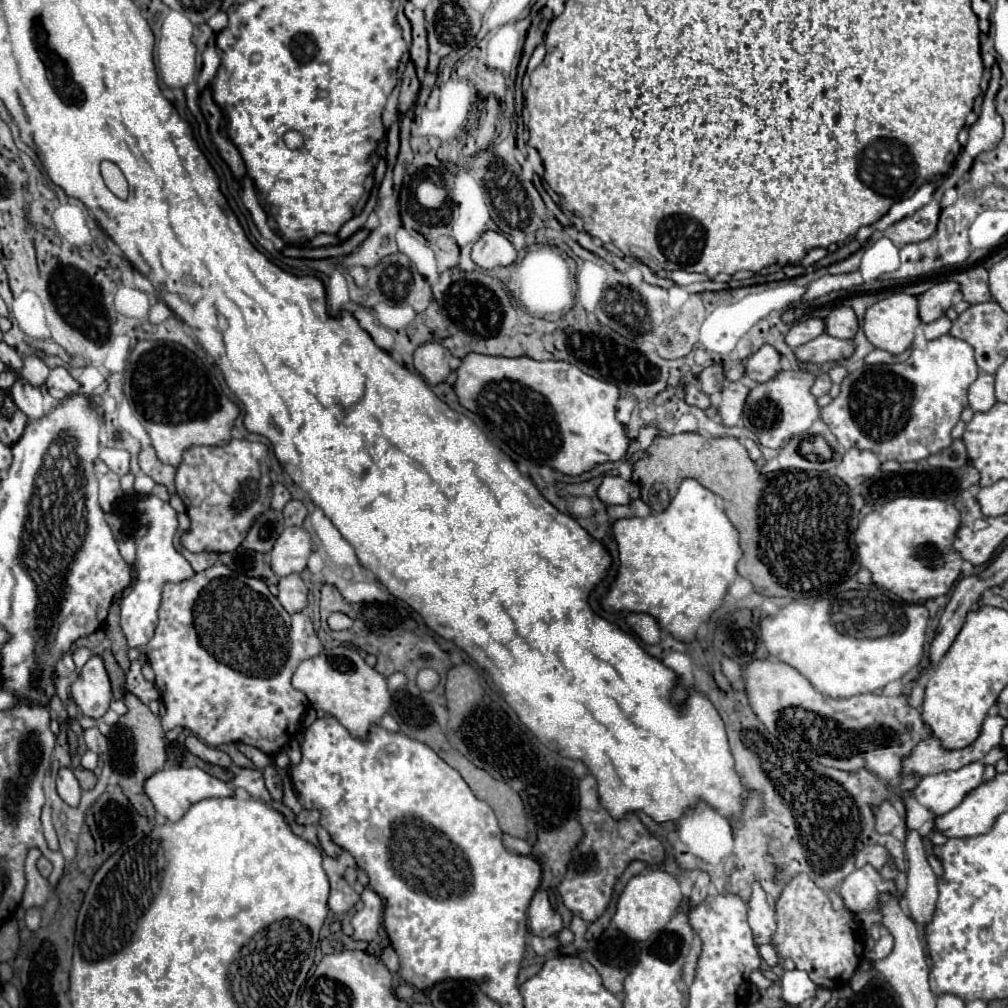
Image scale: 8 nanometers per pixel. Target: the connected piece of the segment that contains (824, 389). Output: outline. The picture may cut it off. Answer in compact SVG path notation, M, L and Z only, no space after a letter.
M823 373L823 375L817 377L811 393L813 393L815 397L821 397L821 395L827 395L827 393L829 393L829 387L831 387L831 379L829 379L827 373Z

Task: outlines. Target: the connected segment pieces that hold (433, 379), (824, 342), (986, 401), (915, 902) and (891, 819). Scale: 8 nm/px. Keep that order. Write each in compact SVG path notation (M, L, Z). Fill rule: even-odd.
M439 343L421 345L413 357L415 369L429 385L437 385L447 379L447 375L451 373L449 359L451 359L451 353Z
M821 335L821 337L797 347L795 355L803 363L823 365L823 363L839 363L839 361L851 357L853 351L855 351L853 341L841 341L831 335Z
M981 373L977 381L969 387L969 407L977 413L989 411L997 399L995 399L995 377L989 373Z
M905 829L905 855L909 861L907 885L905 885L905 907L913 923L921 929L933 919L937 903L937 877L927 863L921 835L915 829Z
M883 801L875 809L875 829L879 833L891 833L891 829L897 827L899 823L903 823L903 819L899 817L899 813L895 811L895 807L889 801Z

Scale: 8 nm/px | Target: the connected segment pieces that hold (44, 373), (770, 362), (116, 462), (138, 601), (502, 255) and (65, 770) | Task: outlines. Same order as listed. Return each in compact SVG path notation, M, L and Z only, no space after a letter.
M27 357L25 359L25 365L23 365L23 371L21 371L21 377L31 383L33 387L41 387L45 383L45 379L49 377L49 367L39 359L39 357Z
M763 345L755 355L751 355L745 361L745 369L747 369L747 377L765 383L781 373L781 355L777 353L775 347Z
M101 449L99 451L99 457L105 461L105 465L115 471L119 477L127 475L129 473L129 451L123 451L123 449Z
M133 495L123 497L123 503L117 505L117 513L123 521L123 531L133 533L133 529L145 527L147 533L143 537L135 537L137 545L137 583L131 593L123 597L120 604L120 626L127 637L129 647L145 647L149 639L155 635L157 627L157 611L161 605L161 589L165 583L181 583L187 577L193 577L195 571L189 561L175 549L173 537L177 533L177 511L161 501L155 495Z
M487 231L473 245L471 259L481 269L495 269L495 267L501 267L501 265L503 267L505 265L511 265L517 259L517 251L507 241L507 237L503 237L501 233L495 233L495 231Z
M61 767L59 769L59 775L57 775L57 793L59 797L71 805L71 807L77 807L79 805L79 799L81 799L81 787L73 775L73 769L69 767Z

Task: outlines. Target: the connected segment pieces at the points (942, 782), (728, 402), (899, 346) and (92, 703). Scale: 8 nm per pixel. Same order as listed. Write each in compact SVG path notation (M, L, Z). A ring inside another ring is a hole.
M977 761L957 771L927 775L915 787L913 797L921 805L931 809L935 815L943 815L955 809L969 791L973 791L983 783L983 773L985 773L985 763Z
M741 381L727 383L725 389L721 391L721 405L719 405L719 415L723 419L723 425L733 427L741 419L741 411L745 409L745 399L749 395L749 387Z
M895 293L871 305L865 313L863 331L877 349L899 355L911 347L915 329L921 325L917 297Z
M99 655L91 657L71 683L71 697L83 715L101 719L111 703L111 683Z

